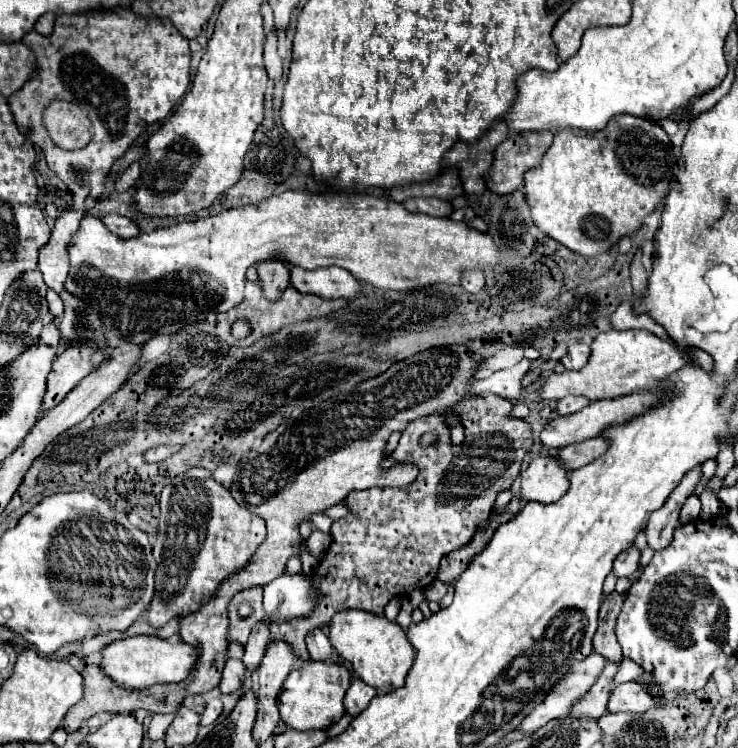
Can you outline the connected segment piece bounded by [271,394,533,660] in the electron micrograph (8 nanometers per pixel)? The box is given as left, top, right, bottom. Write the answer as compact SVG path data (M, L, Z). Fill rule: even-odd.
M495 394L465 398L457 404L457 414L465 424L465 440L459 446L451 444L441 416L409 424L391 458L417 464L417 480L405 488L367 488L345 498L351 514L333 522L333 542L313 576L313 586L319 588L323 598L319 598L315 612L307 620L273 622L271 640L289 642L297 656L305 660L309 656L303 638L313 628L329 624L339 612L331 610L331 606L359 608L381 616L393 596L407 596L415 588L433 584L439 560L471 540L477 526L487 520L497 494L509 490L519 476L521 462L533 446L531 426L521 418L513 418L511 410L513 404ZM425 432L437 434L435 444L419 444Z

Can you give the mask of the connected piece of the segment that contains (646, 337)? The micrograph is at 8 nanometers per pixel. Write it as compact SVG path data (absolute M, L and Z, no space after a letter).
M609 330L599 334L591 342L589 364L577 372L565 370L563 374L551 374L543 384L541 400L559 400L569 394L581 394L589 400L617 398L625 394L645 392L663 382L669 374L675 374L689 364L689 358L677 350L671 342L655 336L649 330Z

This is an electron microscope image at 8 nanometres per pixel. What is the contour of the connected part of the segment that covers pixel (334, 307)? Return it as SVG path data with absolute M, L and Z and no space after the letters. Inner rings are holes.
M251 266L251 268L247 270L247 278L245 278L245 300L243 300L239 306L235 306L233 310L217 314L215 332L217 332L217 336L219 336L223 342L227 342L229 346L243 346L243 348L247 348L247 346L251 346L255 340L259 340L259 338L263 338L263 336L267 336L267 334L271 334L271 332L275 332L275 330L281 330L281 328L287 326L287 324L295 324L295 322L305 322L305 320L329 316L331 312L337 312L337 310L341 310L341 308L345 308L347 304L349 304L349 300L343 300L343 298L325 300L323 296L317 296L317 294L299 292L295 286L289 286L289 288L281 294L279 300L267 300L265 294L263 294L261 282L259 282L259 278L257 278L257 270L255 270L255 266ZM241 318L245 318L245 320L251 322L253 334L251 334L249 338L245 338L245 340L235 340L235 338L229 336L229 328L231 328L231 324L233 324L235 320L241 320Z

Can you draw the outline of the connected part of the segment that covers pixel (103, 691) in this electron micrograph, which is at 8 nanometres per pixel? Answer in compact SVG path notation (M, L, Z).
M71 654L67 658L67 662L77 668L77 672L83 674L85 682L83 682L83 688L85 688L85 694L83 698L65 714L65 720L63 720L63 728L67 732L75 732L83 720L91 718L93 714L105 710L105 712L119 712L119 714L125 714L125 712L131 712L131 710L137 710L137 708L145 708L147 712L151 712L151 704L155 706L155 710L159 708L159 686L151 686L151 688L145 688L145 690L121 690L115 686L115 682L111 682L111 678L97 666L97 664L91 664L87 662L83 656L77 656L77 654Z

